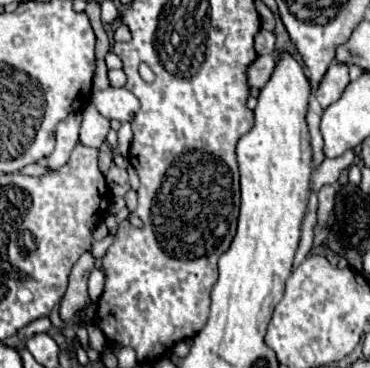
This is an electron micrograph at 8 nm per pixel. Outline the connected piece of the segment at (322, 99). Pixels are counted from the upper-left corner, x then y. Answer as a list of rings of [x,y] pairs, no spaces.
[[[334,60],[330,64],[330,68],[328,68],[328,72],[326,72],[322,84],[320,84],[320,88],[314,92],[314,96],[318,98],[318,102],[322,104],[322,108],[330,106],[332,102],[336,102],[342,96],[344,88],[350,82],[350,74],[348,72],[350,72],[350,68],[344,62]]]

